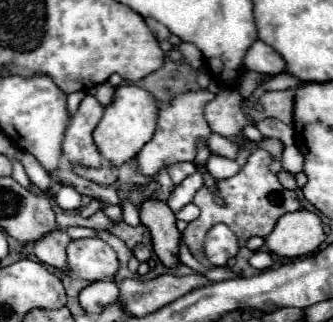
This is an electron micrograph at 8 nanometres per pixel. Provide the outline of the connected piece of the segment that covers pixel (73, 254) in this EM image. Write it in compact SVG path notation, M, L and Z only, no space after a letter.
M99 238L71 240L71 244L67 246L67 258L71 274L87 282L113 278L119 270L115 250Z

